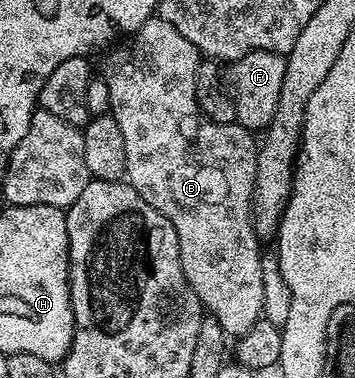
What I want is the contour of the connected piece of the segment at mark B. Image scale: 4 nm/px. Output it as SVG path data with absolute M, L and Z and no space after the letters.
M159 17L147 19L137 31L132 32L130 37L125 38L116 46L107 52L109 55L104 59L102 78L110 89L110 113L114 117L114 121L118 121L118 129L122 129L122 141L126 141L126 169L124 170L126 182L135 189L138 197L142 197L142 201L146 201L146 205L154 205L154 209L158 209L158 213L165 215L174 225L174 233L178 233L178 249L180 250L184 282L190 284L194 289L194 293L200 298L200 306L218 320L225 335L239 337L250 333L252 326L260 320L264 313L262 273L266 266L265 260L260 260L262 243L256 238L256 230L252 224L252 191L256 172L257 140L254 138L253 132L240 123L215 123L201 113L196 100L196 71L202 66L202 56L197 47L190 45L190 41L186 41L186 37L182 37L182 33L178 33L178 29L174 29L174 25L170 25Z

